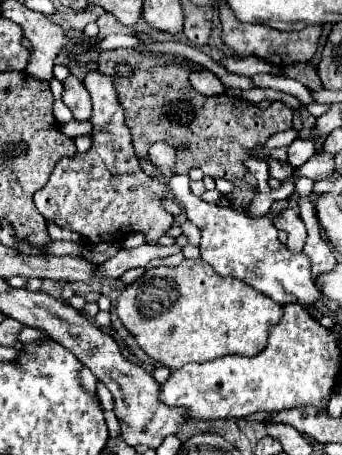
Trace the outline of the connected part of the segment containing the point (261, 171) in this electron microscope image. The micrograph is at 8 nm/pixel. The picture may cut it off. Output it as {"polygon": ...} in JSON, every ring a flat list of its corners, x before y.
{"polygon":[[249,159,249,163,245,163,245,167,249,167,249,173,255,175,257,179,257,187,261,193,269,193,269,185,267,185,267,175,269,175,269,167,267,161,261,159]]}

